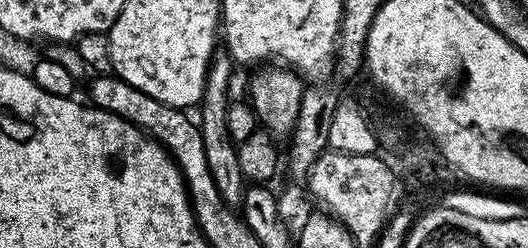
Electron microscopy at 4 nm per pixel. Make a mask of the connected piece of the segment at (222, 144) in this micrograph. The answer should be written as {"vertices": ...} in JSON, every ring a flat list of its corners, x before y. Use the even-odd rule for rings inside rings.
{"vertices":[[224,50,217,51,209,62,204,97,198,105,198,111,200,111,198,125,202,142,205,144,206,165,213,176,214,186,221,195,221,202,236,210,243,205,246,181,242,174,242,168,238,166,237,145,228,137,228,127,226,126,226,110,230,103,228,91,232,88,232,68,234,69,234,61]]}

